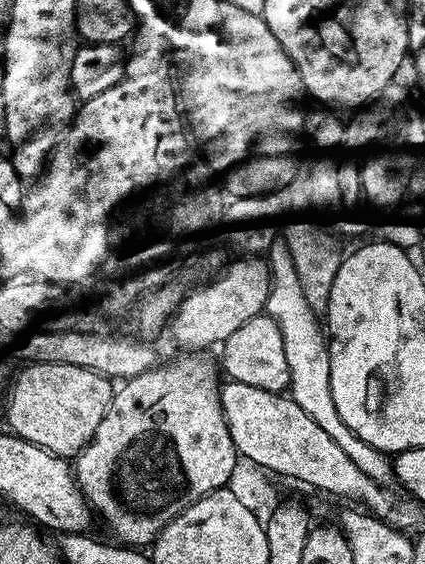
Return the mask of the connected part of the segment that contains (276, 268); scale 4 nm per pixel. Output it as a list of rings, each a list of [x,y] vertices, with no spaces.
[[[275,237],[273,244],[266,252],[266,257],[269,258],[267,261],[270,268],[271,286],[265,313],[267,317],[273,319],[284,336],[284,356],[288,356],[288,372],[290,373],[289,397],[293,398],[296,404],[300,404],[300,408],[304,408],[304,412],[308,412],[308,416],[312,416],[312,420],[316,420],[316,424],[320,424],[320,428],[324,428],[324,432],[328,432],[328,436],[332,436],[332,440],[336,440],[336,444],[340,444],[340,448],[344,448],[348,460],[352,460],[352,464],[356,464],[356,468],[360,468],[360,472],[364,472],[364,476],[368,476],[373,482],[379,484],[388,483],[387,481],[391,481],[392,478],[391,459],[382,451],[372,448],[364,440],[360,440],[360,436],[356,436],[352,432],[352,428],[348,428],[348,424],[344,424],[344,420],[340,420],[340,412],[336,412],[336,404],[332,400],[328,338],[320,325],[319,315],[313,311],[306,300],[302,280],[294,266],[294,260],[292,260],[285,237]]]

